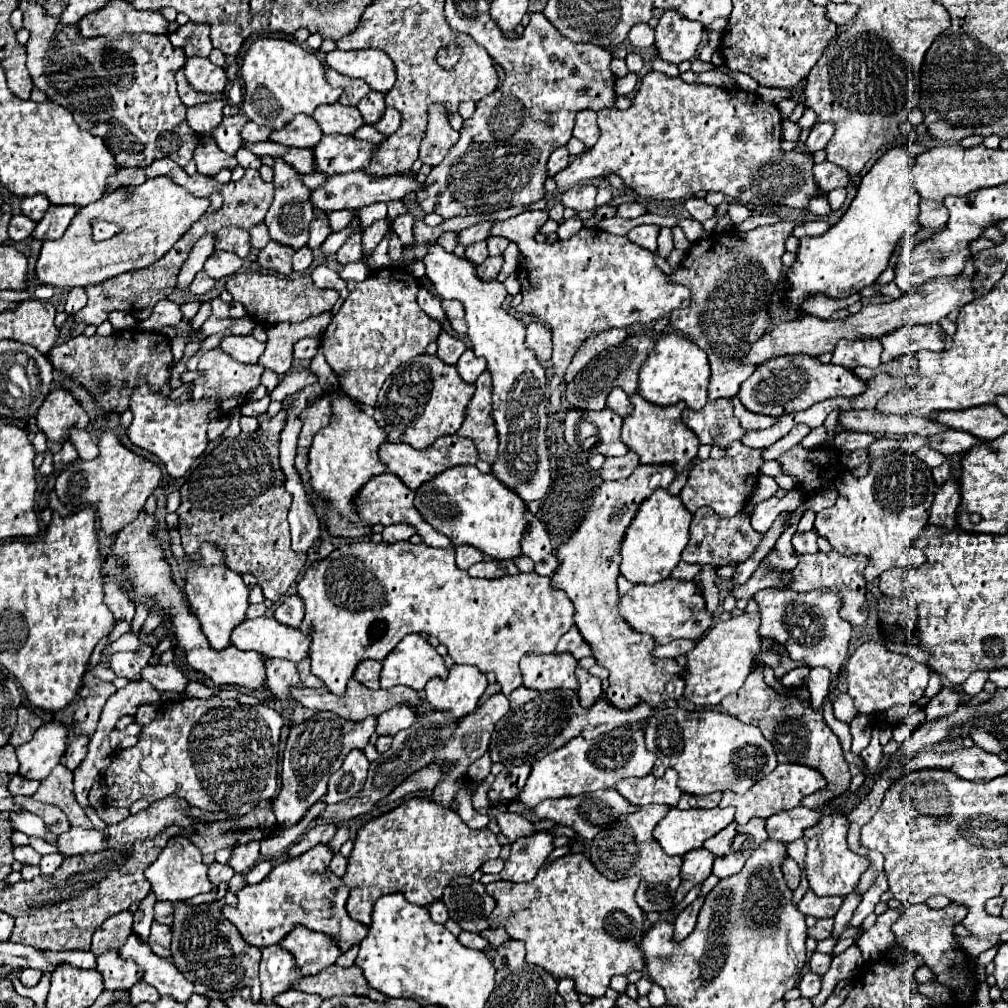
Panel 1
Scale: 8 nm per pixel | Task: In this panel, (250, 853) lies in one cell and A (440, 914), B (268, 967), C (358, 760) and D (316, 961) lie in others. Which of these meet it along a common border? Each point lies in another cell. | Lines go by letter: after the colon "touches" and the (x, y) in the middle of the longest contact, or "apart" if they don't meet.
A: apart
B: apart
C: apart
D: apart

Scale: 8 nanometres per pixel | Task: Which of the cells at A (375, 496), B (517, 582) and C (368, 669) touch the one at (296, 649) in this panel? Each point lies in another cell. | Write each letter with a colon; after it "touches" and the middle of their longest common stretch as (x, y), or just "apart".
A: apart
B: touches (309, 638)
C: apart

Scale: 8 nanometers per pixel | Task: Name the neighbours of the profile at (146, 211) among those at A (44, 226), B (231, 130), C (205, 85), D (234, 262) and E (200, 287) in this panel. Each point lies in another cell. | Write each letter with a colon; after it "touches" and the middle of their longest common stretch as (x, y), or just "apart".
A: touches (65, 229)
B: apart
C: apart
D: apart
E: apart

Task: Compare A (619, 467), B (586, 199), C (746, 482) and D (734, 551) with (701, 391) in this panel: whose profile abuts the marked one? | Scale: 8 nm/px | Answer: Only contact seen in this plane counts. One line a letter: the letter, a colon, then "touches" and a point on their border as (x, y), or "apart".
A: apart
B: apart
C: apart
D: apart

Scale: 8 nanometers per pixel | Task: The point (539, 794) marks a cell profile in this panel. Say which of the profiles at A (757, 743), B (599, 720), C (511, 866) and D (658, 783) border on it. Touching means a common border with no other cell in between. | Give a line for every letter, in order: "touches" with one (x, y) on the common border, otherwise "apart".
A: touches (648, 750)
B: touches (578, 736)
C: apart
D: touches (631, 776)

